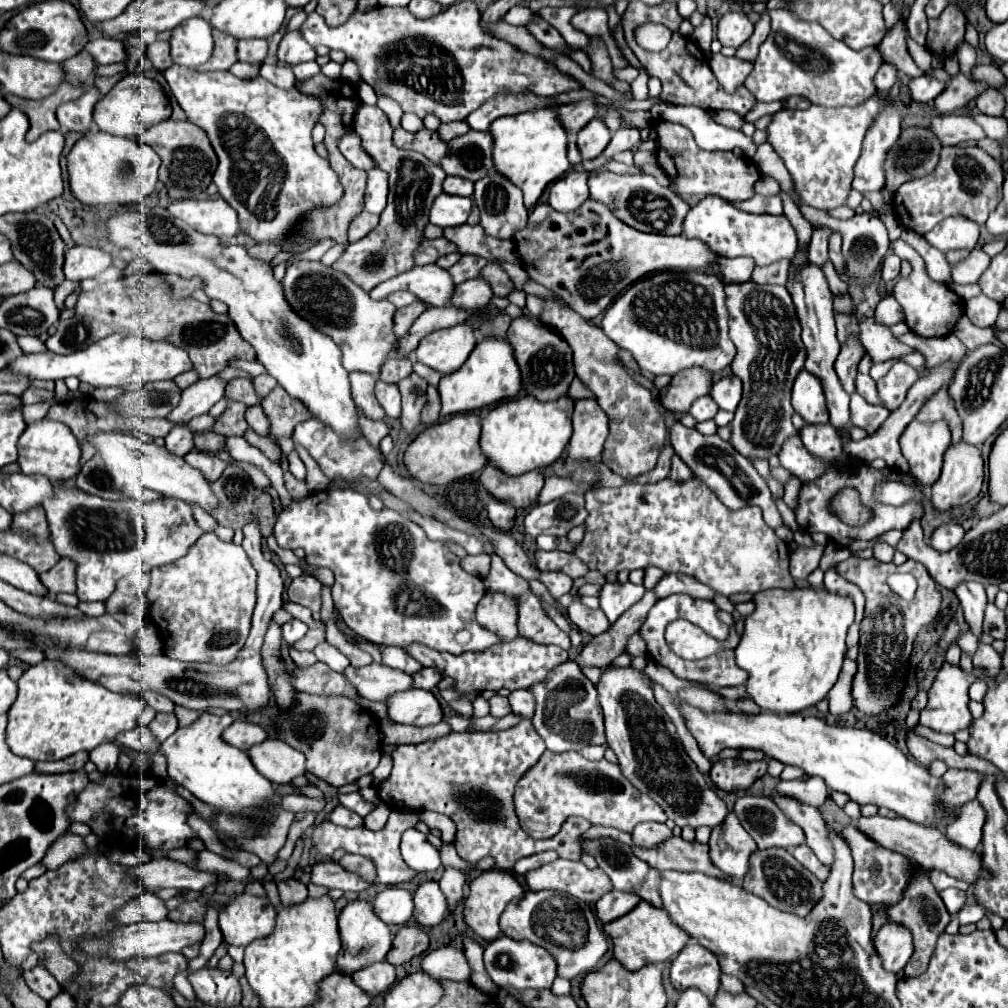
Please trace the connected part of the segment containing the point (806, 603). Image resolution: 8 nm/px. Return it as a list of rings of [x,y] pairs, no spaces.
[[[764,590],[752,596],[754,612],[744,620],[736,664],[748,670],[750,698],[768,712],[792,714],[818,704],[834,686],[846,652],[846,632],[854,622],[850,596],[828,590]]]

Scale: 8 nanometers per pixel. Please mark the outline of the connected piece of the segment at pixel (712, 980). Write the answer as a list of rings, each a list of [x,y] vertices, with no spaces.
[[[688,944],[672,960],[670,968],[672,986],[682,992],[686,988],[698,988],[708,998],[720,988],[720,966],[716,956],[700,944]]]

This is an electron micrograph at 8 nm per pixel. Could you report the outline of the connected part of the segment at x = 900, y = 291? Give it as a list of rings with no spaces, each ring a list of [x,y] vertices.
[[[896,240],[892,242],[892,248],[898,256],[910,260],[912,264],[912,272],[908,278],[900,278],[894,286],[894,298],[900,302],[904,314],[906,314],[906,324],[908,328],[918,334],[918,336],[946,336],[954,330],[956,322],[960,320],[962,316],[962,302],[960,298],[946,286],[946,284],[940,284],[940,282],[934,282],[928,272],[926,272],[926,264],[922,260],[922,256],[912,248],[908,246],[904,240]]]

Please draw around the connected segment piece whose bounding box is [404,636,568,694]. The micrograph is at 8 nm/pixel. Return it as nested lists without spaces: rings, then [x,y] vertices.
[[[522,636],[514,638],[512,642],[502,642],[500,646],[492,646],[492,650],[468,652],[468,654],[460,654],[460,656],[436,652],[424,644],[418,644],[418,642],[404,646],[404,650],[412,658],[416,658],[422,666],[436,666],[436,668],[444,670],[446,676],[456,680],[454,688],[460,692],[466,692],[466,694],[468,692],[482,692],[482,690],[500,690],[500,688],[508,688],[508,690],[528,688],[536,682],[542,682],[556,666],[560,666],[568,660],[568,654],[562,648],[550,646],[550,644],[548,646],[536,644],[536,642],[530,642],[528,638],[522,638]]]

